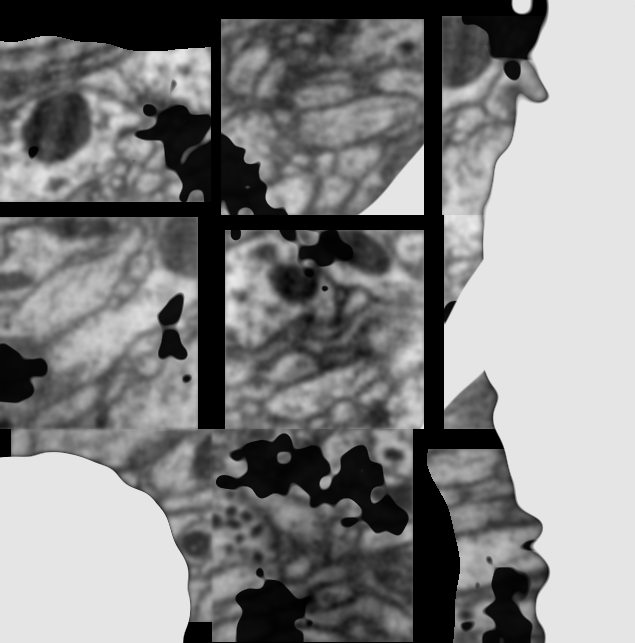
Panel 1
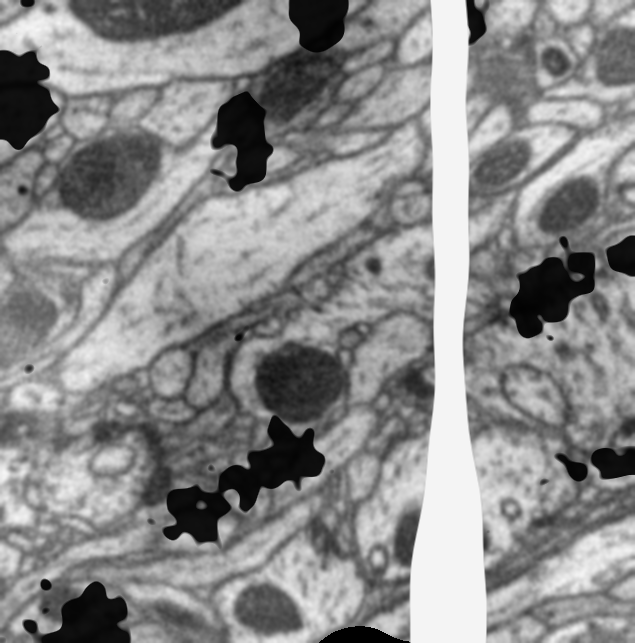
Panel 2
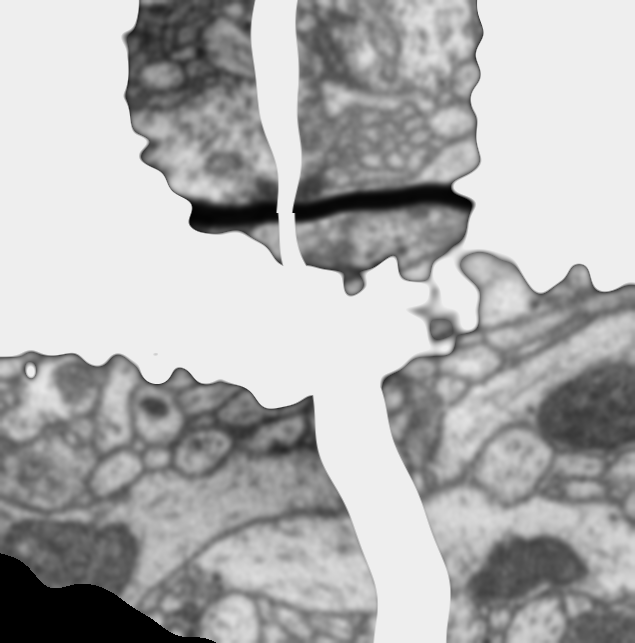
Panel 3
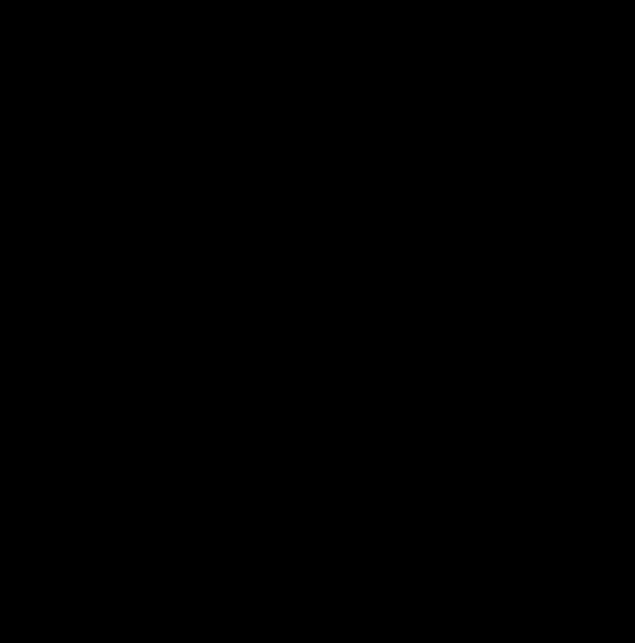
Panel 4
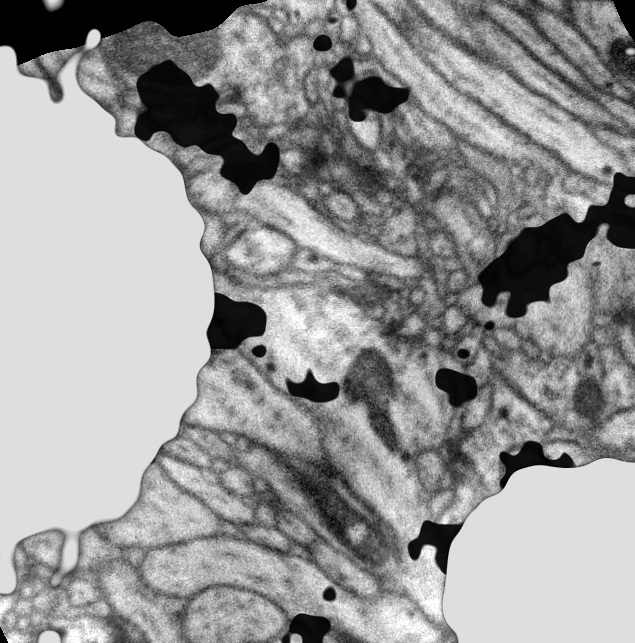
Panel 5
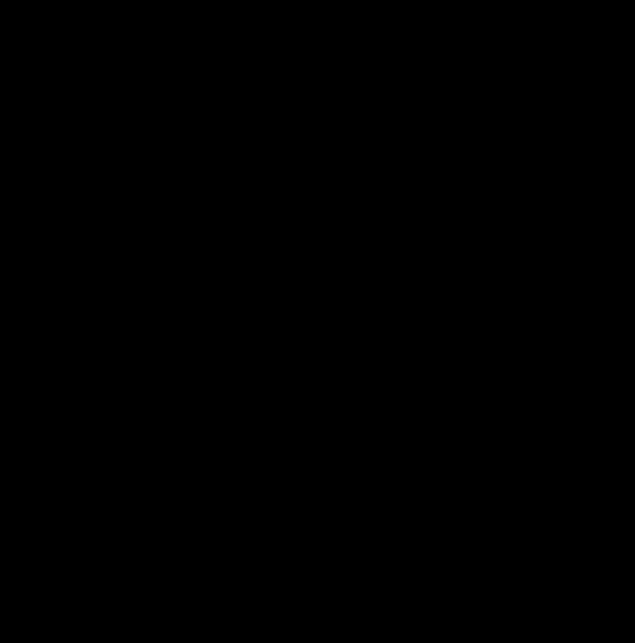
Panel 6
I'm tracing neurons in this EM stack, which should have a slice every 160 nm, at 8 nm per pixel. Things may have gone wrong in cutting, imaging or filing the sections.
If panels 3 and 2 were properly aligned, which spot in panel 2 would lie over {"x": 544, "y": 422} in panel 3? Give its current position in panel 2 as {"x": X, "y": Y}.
{"x": 162, "y": 142}

